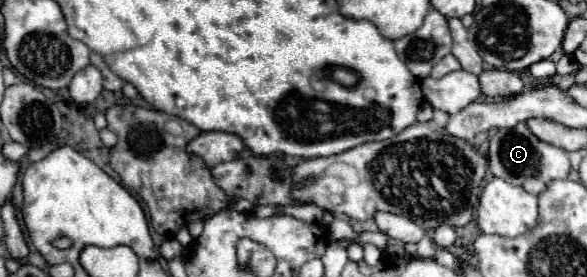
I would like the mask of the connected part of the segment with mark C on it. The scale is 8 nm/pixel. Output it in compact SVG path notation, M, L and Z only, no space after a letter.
M519 123L517 127L513 127L509 131L497 129L495 135L491 135L487 159L489 159L489 169L495 177L501 177L511 185L519 185L533 195L543 193L547 189L547 185L555 179L567 179L569 171L571 171L567 151L541 143L537 137L531 135L531 131L525 127L525 123Z

